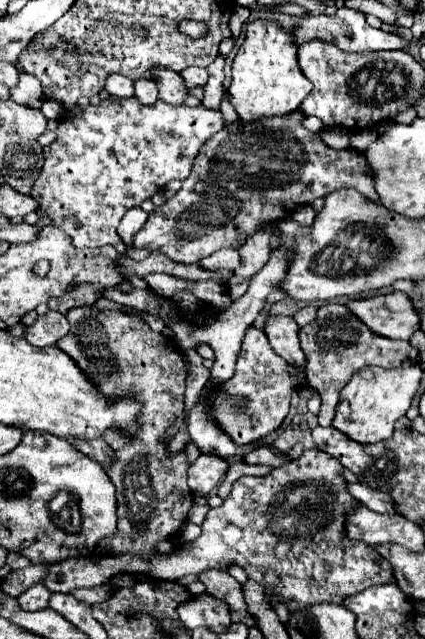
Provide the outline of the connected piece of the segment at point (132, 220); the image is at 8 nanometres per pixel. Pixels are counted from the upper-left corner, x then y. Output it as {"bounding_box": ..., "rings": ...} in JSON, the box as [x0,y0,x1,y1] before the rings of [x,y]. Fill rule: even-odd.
{"bounding_box":[118,208,148,248],"rings":[[[134,208],[124,214],[124,218],[118,226],[118,234],[120,234],[122,242],[126,244],[126,248],[134,248],[134,244],[132,244],[134,234],[138,234],[138,230],[142,230],[142,226],[146,224],[146,218],[148,218],[148,214],[142,208]]]}

